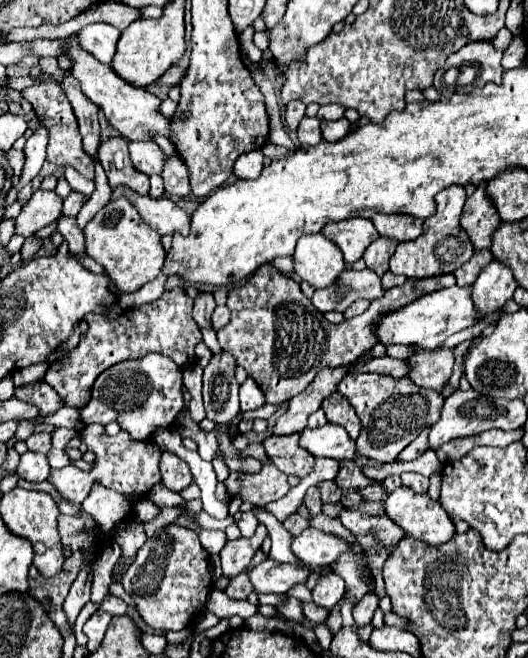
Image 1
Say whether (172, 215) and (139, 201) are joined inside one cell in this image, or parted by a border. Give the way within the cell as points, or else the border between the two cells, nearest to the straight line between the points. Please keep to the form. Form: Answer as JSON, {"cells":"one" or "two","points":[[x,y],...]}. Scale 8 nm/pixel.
{"cells":"one","points":[[156,210]]}

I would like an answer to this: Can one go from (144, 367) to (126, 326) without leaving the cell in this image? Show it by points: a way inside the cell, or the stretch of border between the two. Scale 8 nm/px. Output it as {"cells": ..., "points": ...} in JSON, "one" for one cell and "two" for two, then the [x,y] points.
{"cells":"two","points":[[93,386],[96,378],[104,370],[114,366],[114,364],[143,358],[151,353],[170,356],[183,369]]}

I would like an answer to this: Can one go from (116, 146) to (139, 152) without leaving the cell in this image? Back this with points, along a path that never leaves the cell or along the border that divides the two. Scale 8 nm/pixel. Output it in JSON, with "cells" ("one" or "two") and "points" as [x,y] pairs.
{"cells":"two","points":[[129,141],[128,150],[130,151],[130,158],[132,159],[134,166],[138,170],[140,170],[140,172],[147,174],[149,177]]}

